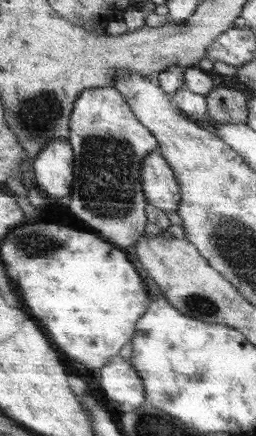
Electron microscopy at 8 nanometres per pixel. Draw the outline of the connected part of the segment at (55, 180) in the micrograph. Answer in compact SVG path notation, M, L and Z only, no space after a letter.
M51 139L32 163L39 188L54 201L70 195L74 176L73 150L67 139Z

